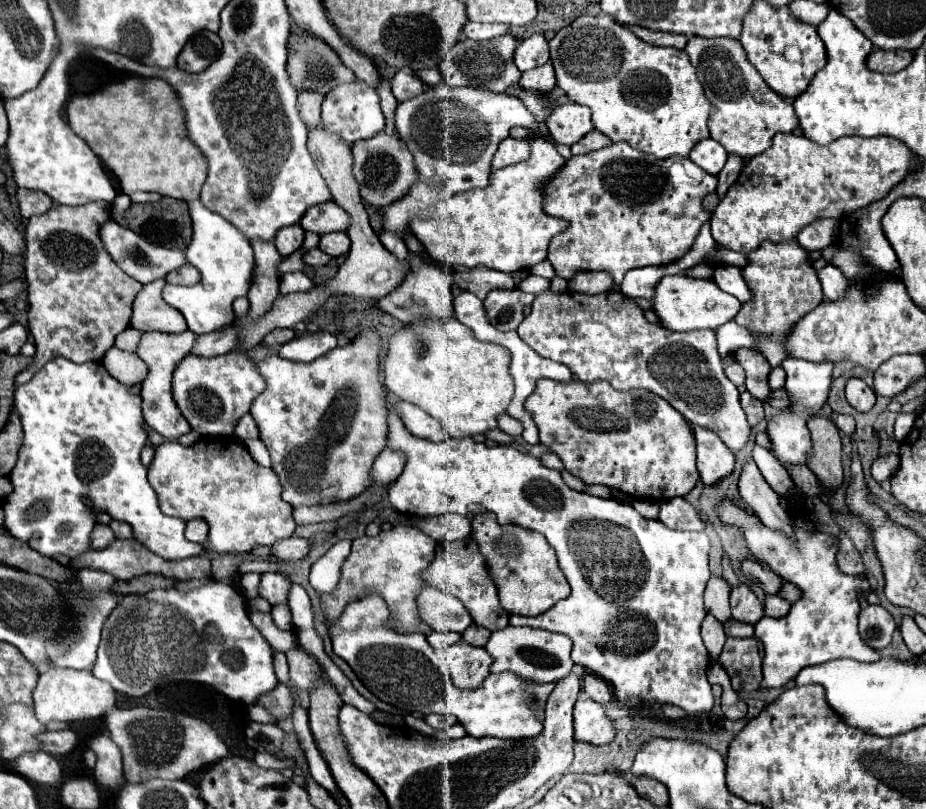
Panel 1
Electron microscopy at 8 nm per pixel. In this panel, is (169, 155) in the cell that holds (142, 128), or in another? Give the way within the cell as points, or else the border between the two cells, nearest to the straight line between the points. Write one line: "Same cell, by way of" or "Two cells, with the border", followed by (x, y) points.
Same cell, by way of (153, 139)

